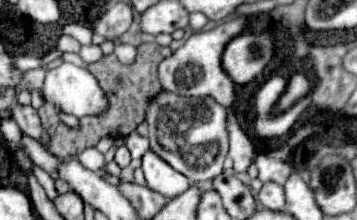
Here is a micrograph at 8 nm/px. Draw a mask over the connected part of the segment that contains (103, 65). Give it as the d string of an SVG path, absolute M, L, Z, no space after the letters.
M155 42L151 44L141 44L137 48L137 60L129 66L121 64L117 60L115 54L109 54L109 56L103 56L99 62L91 64L89 70L93 72L93 76L99 80L99 86L103 88L105 96L107 96L107 108L103 114L99 116L85 116L81 120L81 130L71 130L67 128L57 112L55 112L55 106L45 102L41 108L39 108L39 116L41 116L41 122L47 124L47 132L51 136L51 154L55 156L77 156L81 154L85 148L91 148L99 142L99 138L103 136L111 136L111 138L125 138L127 134L131 134L147 116L147 108L151 104L151 100L163 92L165 88L159 84L159 76L157 76L157 66L163 58L171 56L171 48L167 46L159 46Z

